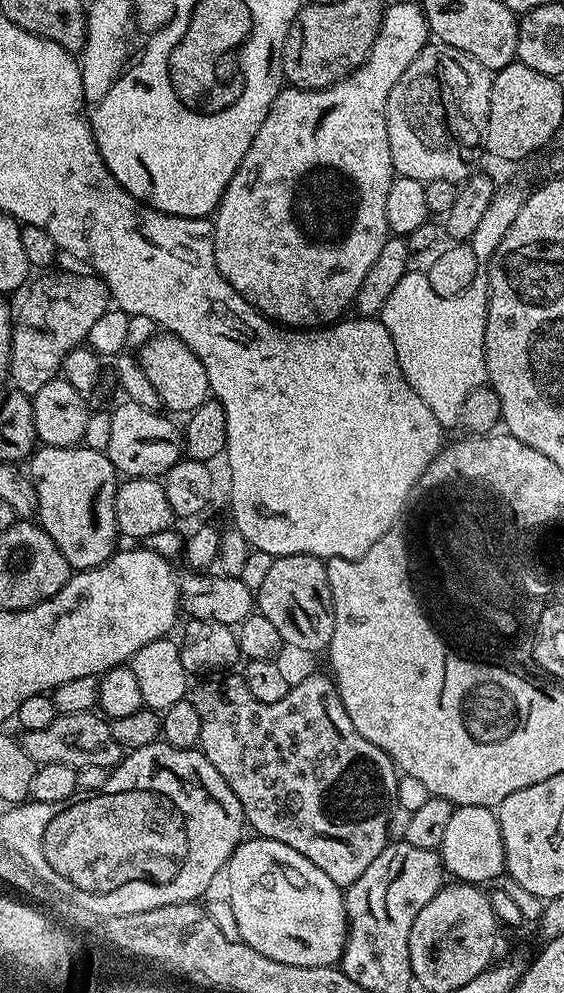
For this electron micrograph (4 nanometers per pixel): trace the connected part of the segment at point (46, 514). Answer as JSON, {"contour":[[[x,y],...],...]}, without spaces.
{"contour":[[[40,446],[26,464],[27,475],[36,488],[38,523],[54,538],[54,546],[62,550],[62,558],[66,558],[73,570],[102,566],[118,548],[114,514],[118,487],[116,467],[101,449],[99,452],[96,448],[84,447]]]}

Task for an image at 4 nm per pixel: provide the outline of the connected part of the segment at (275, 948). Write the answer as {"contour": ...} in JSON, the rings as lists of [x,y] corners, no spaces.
{"contour":[[[245,838],[236,845],[232,857],[228,860],[227,876],[228,892],[226,892],[226,898],[234,906],[234,919],[238,922],[238,934],[241,941],[265,955],[266,958],[299,968],[331,968],[339,961],[341,954],[344,953],[344,943],[348,941],[348,915],[344,905],[344,892],[341,885],[335,884],[330,878],[326,878],[326,874],[322,874],[322,870],[318,870],[318,866],[314,866],[314,862],[310,862],[310,858],[302,858],[302,854],[298,854],[298,850],[290,850],[290,846],[286,846],[282,842],[263,838]]]}

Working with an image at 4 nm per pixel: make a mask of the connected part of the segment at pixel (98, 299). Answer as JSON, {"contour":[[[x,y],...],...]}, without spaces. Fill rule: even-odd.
{"contour":[[[52,270],[47,274],[37,275],[40,277],[37,280],[35,277],[27,285],[26,291],[19,297],[21,298],[20,305],[15,305],[14,308],[8,380],[11,387],[22,390],[29,398],[38,394],[38,390],[42,390],[46,382],[57,379],[61,375],[63,360],[72,349],[81,347],[87,341],[94,322],[98,321],[98,318],[106,314],[110,308],[108,287],[104,285],[104,281],[99,276],[89,274],[87,271],[84,271],[85,273],[56,271]]]}

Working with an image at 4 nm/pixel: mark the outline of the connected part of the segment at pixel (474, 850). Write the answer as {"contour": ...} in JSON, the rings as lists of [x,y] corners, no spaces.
{"contour":[[[456,806],[450,814],[450,823],[438,849],[444,862],[445,873],[465,884],[487,885],[487,880],[496,880],[505,875],[504,847],[500,817],[491,808],[482,806]]]}

